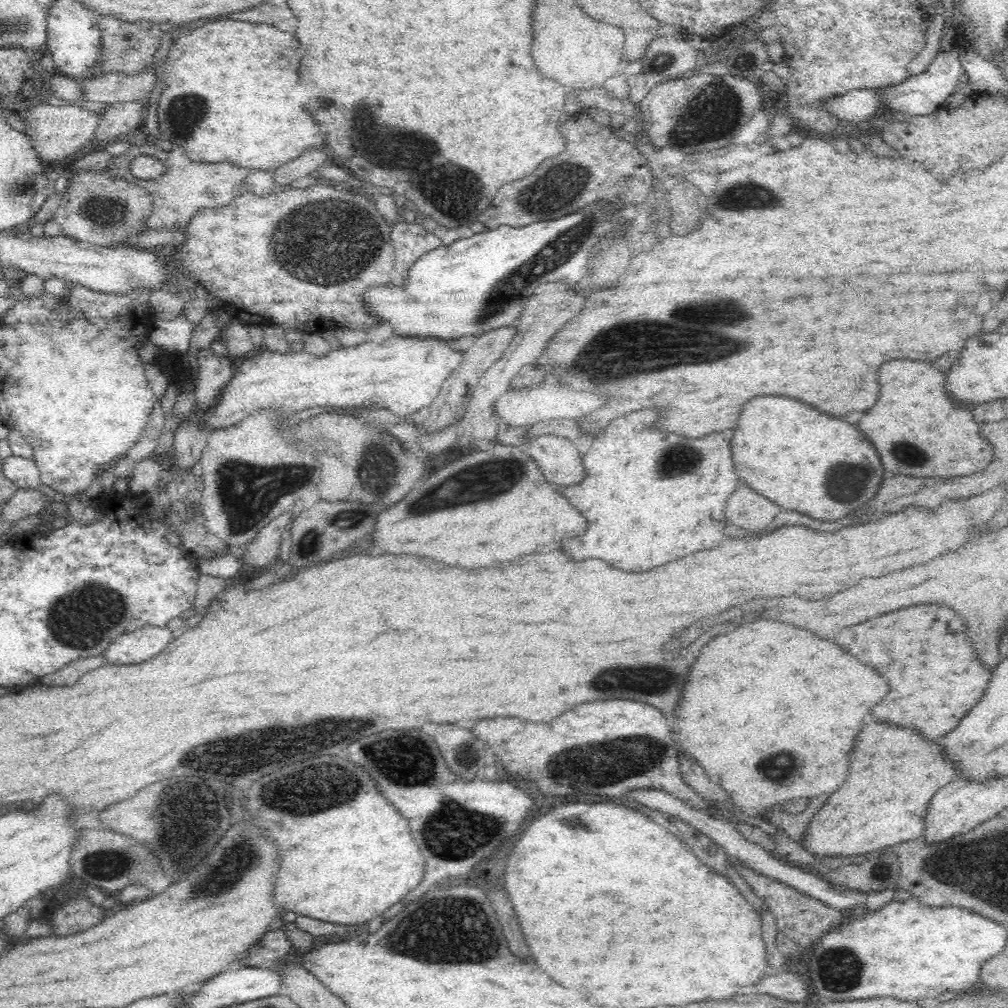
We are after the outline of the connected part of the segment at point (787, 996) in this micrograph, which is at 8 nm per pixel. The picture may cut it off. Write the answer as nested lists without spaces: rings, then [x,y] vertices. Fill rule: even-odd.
[[[778,972],[762,976],[758,982],[757,992],[784,999],[790,1003],[806,1002],[808,986],[794,972]]]

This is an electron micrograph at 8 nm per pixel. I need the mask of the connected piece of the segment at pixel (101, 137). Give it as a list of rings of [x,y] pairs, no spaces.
[[[139,100],[110,104],[106,110],[100,113],[100,120],[98,120],[92,142],[105,146],[124,133],[144,128],[144,126],[138,126],[143,117],[142,102]]]

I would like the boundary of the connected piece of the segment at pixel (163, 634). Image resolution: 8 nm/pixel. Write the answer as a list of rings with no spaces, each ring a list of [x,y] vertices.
[[[150,625],[124,633],[114,638],[104,652],[106,664],[129,665],[150,660],[158,656],[176,635],[168,627]]]

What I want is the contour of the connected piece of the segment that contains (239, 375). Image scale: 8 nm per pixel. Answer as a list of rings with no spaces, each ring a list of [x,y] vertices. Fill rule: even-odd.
[[[392,336],[382,344],[364,342],[360,346],[332,350],[322,358],[304,350],[282,354],[262,347],[245,356],[240,366],[234,366],[236,372],[224,386],[219,404],[200,415],[208,433],[216,428],[234,426],[260,408],[274,408],[276,412],[282,412],[280,415],[288,416],[314,406],[348,408],[378,404],[398,416],[408,416],[430,406],[440,394],[444,380],[460,366],[462,352],[454,350],[450,344],[452,342],[438,338]],[[436,354],[438,358],[434,358]]]

